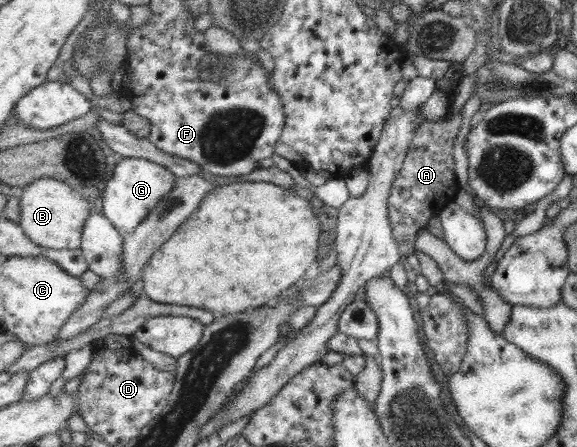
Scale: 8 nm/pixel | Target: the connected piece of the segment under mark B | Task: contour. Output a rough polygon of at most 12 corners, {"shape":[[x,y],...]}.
{"shape":[[23,188],[20,225],[43,248],[80,248],[93,212],[75,188]]}

